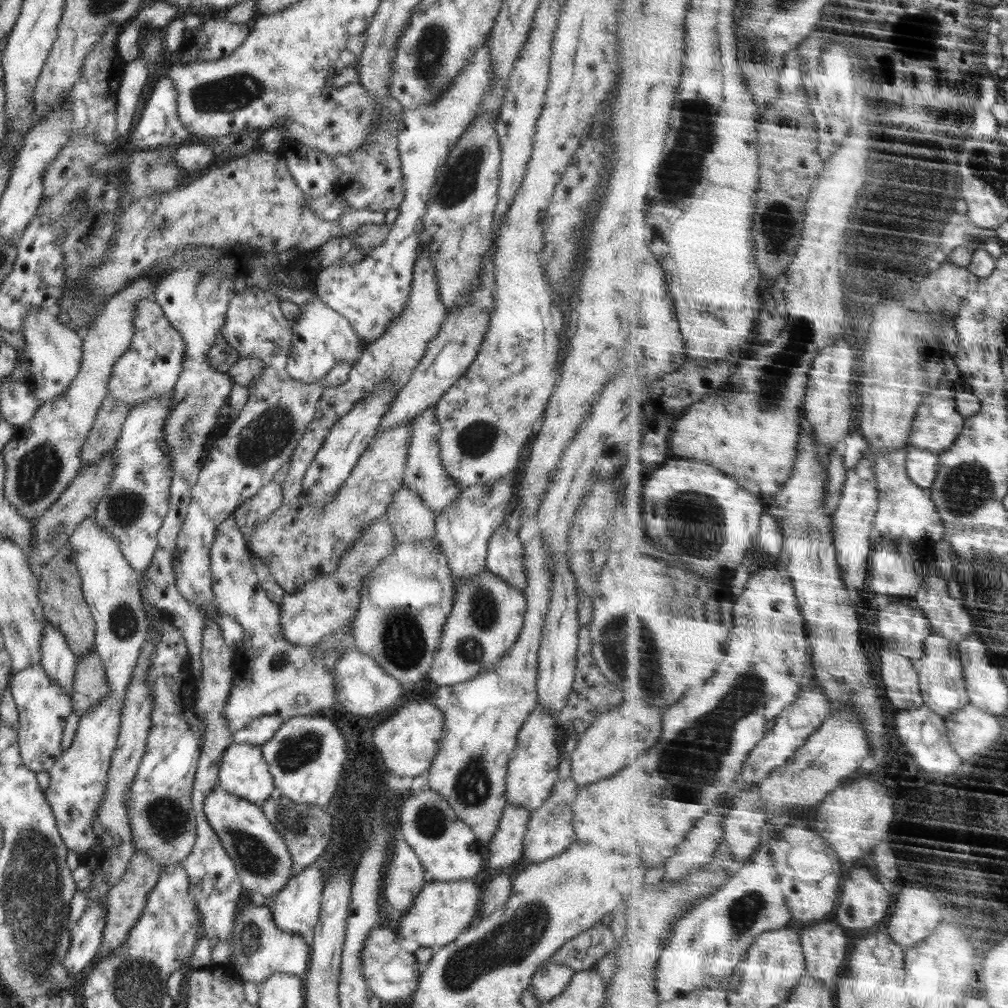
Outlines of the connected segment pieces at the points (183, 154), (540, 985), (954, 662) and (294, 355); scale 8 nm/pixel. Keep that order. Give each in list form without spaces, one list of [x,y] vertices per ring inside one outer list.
[[[196,140],[179,144],[173,153],[172,160],[178,168],[198,175],[208,169],[214,156],[208,142]]]
[[[546,962],[530,979],[529,990],[541,1002],[551,1002],[569,985],[575,970],[569,965]]]
[[[934,632],[927,640],[926,656],[920,660],[918,662],[914,660],[914,664],[916,664],[918,670],[922,670],[922,690],[926,694],[926,704],[932,710],[938,710],[938,714],[950,716],[956,710],[960,711],[964,706],[970,704],[965,664],[958,641],[950,640],[950,638],[945,638]]]
[[[319,297],[310,299],[307,304],[300,307],[301,315],[293,323],[287,373],[294,380],[310,384],[324,378],[338,362],[356,364],[360,355],[366,352],[366,348],[348,320],[323,303]]]

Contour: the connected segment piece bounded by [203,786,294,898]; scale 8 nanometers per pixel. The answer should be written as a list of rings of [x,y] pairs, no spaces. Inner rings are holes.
[[[217,786],[206,795],[203,811],[224,851],[234,861],[243,888],[267,898],[280,892],[294,874],[292,859],[284,839],[265,818],[260,805]]]

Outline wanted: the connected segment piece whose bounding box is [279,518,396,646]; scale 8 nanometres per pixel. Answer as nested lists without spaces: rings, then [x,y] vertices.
[[[384,518],[374,520],[368,528],[365,528],[361,535],[354,540],[354,544],[342,555],[336,571],[326,575],[318,576],[312,582],[306,583],[295,593],[286,593],[282,600],[282,615],[279,616],[279,626],[286,641],[296,646],[314,646],[320,644],[328,634],[336,632],[346,632],[346,628],[352,628],[351,624],[358,614],[360,608],[361,590],[363,588],[363,578],[370,573],[378,563],[389,554],[393,553],[393,546],[396,544],[395,534],[391,524]]]

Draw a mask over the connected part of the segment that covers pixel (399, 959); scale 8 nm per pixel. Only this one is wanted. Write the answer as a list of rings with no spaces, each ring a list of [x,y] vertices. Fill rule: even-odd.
[[[379,926],[370,930],[365,938],[359,957],[361,971],[365,976],[367,987],[383,1002],[392,1004],[400,1000],[410,1000],[417,989],[420,972],[416,957],[396,943],[397,935],[389,928]]]

